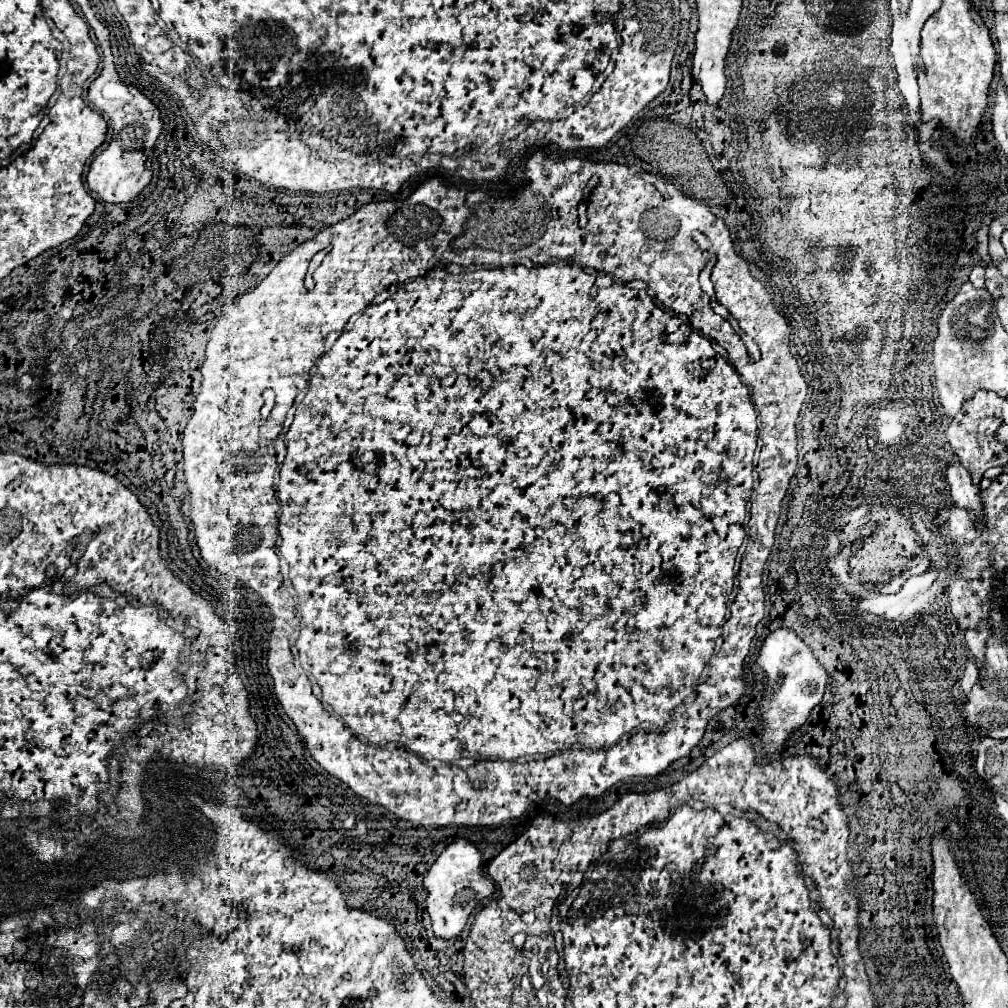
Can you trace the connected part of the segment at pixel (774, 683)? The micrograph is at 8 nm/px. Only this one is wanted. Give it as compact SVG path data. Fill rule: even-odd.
M778 628L764 640L756 666L764 672L764 696L772 696L762 698L760 702L758 712L762 724L756 730L760 734L764 752L770 756L786 744L792 732L806 724L810 712L822 702L828 674L814 658L812 650L788 628Z

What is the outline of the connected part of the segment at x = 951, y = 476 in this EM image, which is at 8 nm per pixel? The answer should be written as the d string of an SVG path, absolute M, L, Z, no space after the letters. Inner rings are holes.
M950 464L946 470L946 482L950 484L950 494L954 504L960 508L970 508L974 512L982 512L980 486L974 486L970 480L970 472L962 464Z

